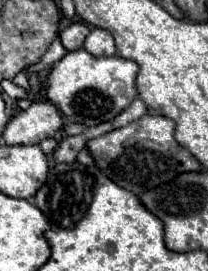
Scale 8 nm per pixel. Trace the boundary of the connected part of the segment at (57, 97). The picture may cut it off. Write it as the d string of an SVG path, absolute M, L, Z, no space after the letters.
M74 50L64 54L46 76L46 98L62 112L68 122L78 122L86 128L98 126L116 118L138 94L134 86L138 66L132 60L110 56L96 58L86 50Z

